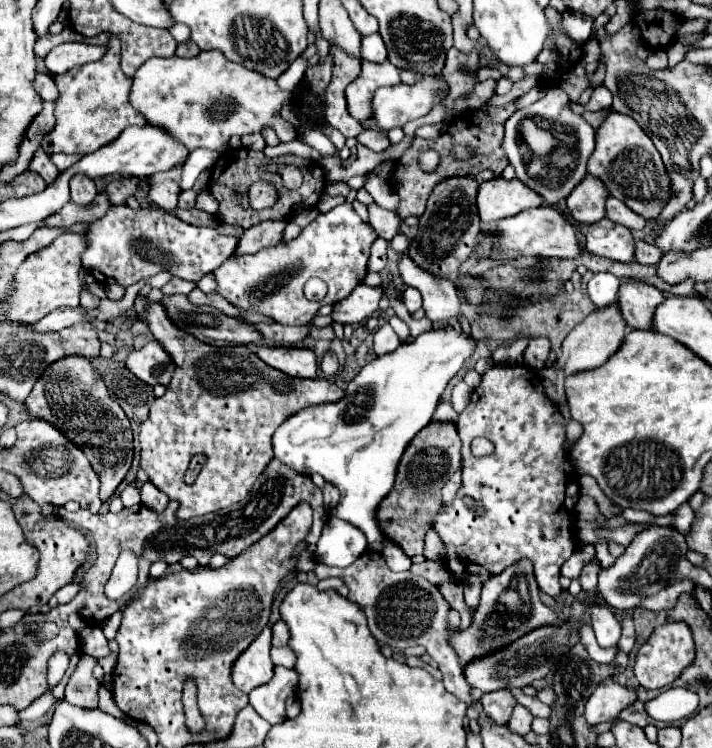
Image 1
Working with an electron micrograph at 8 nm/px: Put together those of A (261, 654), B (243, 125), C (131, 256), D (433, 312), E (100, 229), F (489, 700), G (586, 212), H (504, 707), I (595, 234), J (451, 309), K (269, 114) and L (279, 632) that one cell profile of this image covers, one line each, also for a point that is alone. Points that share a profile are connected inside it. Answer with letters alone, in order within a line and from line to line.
A
B K
C E
D J
F H
G
I
L

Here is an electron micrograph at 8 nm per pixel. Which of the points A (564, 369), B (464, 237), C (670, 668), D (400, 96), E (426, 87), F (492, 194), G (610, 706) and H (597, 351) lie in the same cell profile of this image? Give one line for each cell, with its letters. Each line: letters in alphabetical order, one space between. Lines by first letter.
A H
B
C
D E
F
G

